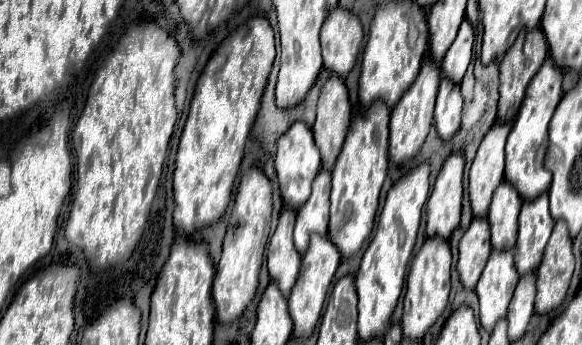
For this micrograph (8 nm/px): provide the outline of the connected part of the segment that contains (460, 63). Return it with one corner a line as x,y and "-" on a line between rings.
465,19
459,27
459,33
453,41
453,45
449,47
449,51
445,53
445,59
441,63
443,73
453,81
453,83
461,83
467,65
471,61
471,51
473,51
473,29
469,25
469,21

